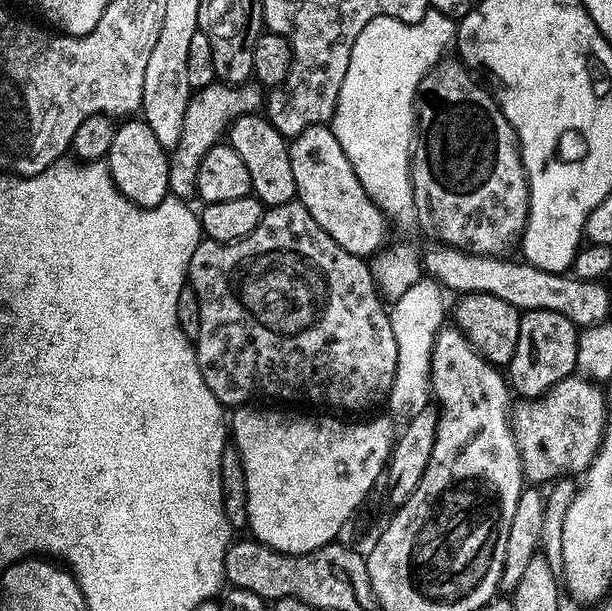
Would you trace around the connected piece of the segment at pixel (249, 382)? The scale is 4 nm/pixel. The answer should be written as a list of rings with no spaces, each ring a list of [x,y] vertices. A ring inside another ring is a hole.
[[[295,200],[288,204],[269,207],[263,213],[260,224],[235,242],[212,242],[203,240],[198,243],[196,252],[192,252],[192,260],[188,271],[188,285],[194,290],[199,300],[200,332],[196,341],[196,353],[200,376],[204,376],[204,384],[212,392],[223,407],[238,408],[250,404],[257,394],[266,398],[279,398],[282,402],[311,402],[314,406],[331,406],[331,411],[370,410],[387,401],[390,389],[394,383],[396,370],[396,340],[392,336],[392,326],[387,307],[382,307],[383,299],[376,289],[376,283],[371,270],[363,259],[352,252],[340,248],[328,232],[324,232],[312,220],[308,208]]]

